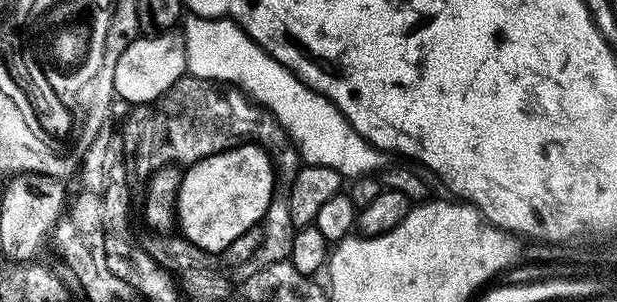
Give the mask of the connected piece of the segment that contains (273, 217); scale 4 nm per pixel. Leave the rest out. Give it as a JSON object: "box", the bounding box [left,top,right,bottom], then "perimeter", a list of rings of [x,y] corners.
{"box":[249,108,303,267],"perimeter":[[[264,108],[249,110],[249,130],[251,131],[250,139],[256,140],[269,153],[269,159],[273,161],[275,171],[273,199],[263,219],[264,234],[262,236],[262,242],[259,244],[258,250],[254,252],[251,259],[254,267],[270,266],[271,264],[279,264],[280,262],[286,261],[291,252],[295,228],[291,224],[289,197],[291,196],[291,184],[301,170],[303,163],[301,154],[298,152],[293,138],[285,131],[283,124],[279,124],[279,120],[269,110]]]}

